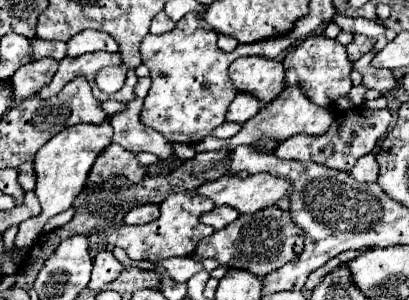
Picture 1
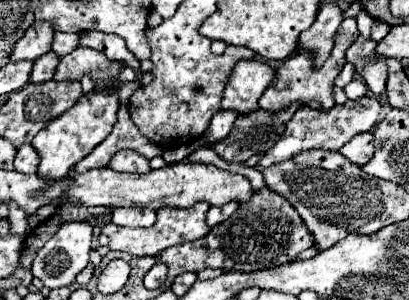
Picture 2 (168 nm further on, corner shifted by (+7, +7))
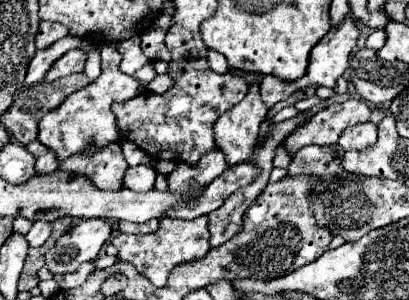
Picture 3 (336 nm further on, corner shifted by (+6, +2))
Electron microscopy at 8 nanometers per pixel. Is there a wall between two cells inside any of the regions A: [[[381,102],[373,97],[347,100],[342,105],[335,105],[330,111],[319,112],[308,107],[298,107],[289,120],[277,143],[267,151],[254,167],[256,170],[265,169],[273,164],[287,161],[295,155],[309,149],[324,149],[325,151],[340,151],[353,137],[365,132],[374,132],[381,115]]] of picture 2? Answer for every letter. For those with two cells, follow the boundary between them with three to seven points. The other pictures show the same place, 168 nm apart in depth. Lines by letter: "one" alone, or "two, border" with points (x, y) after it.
A: one

